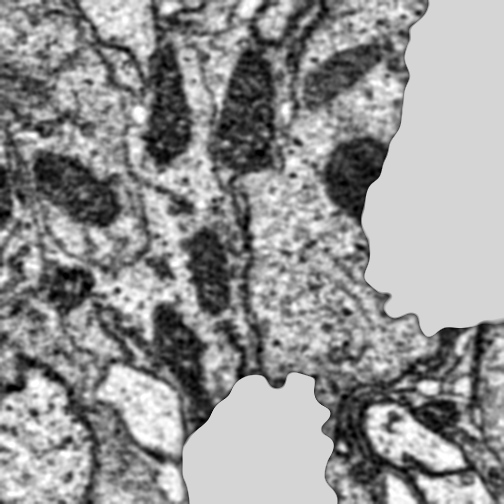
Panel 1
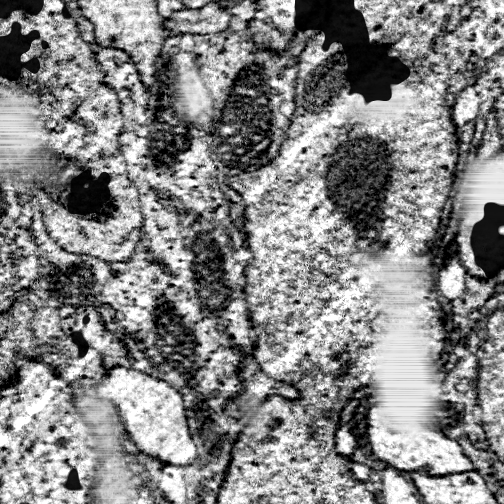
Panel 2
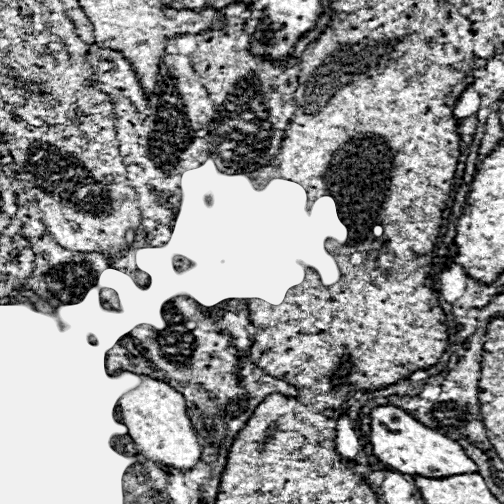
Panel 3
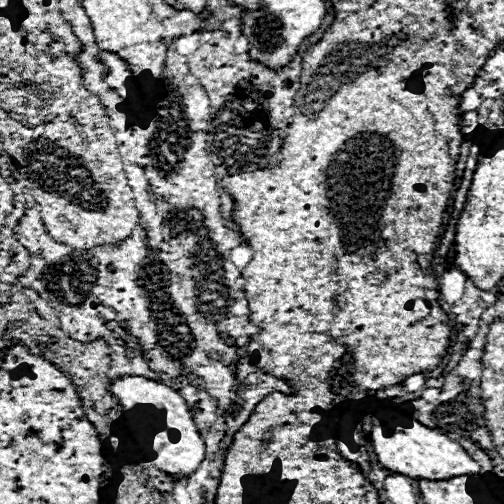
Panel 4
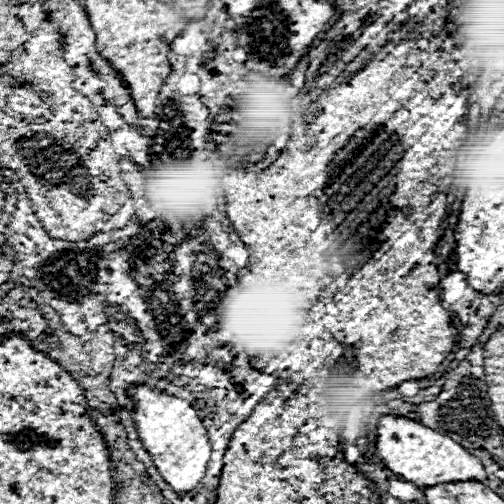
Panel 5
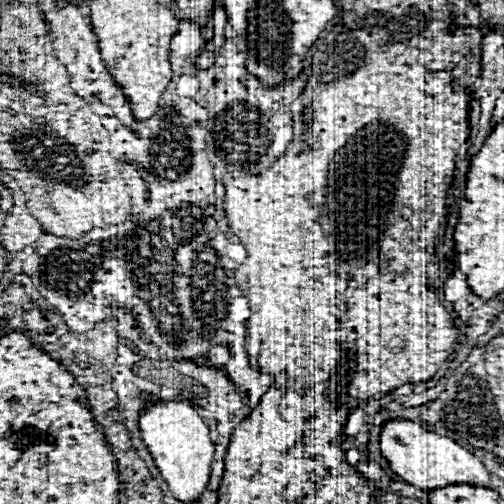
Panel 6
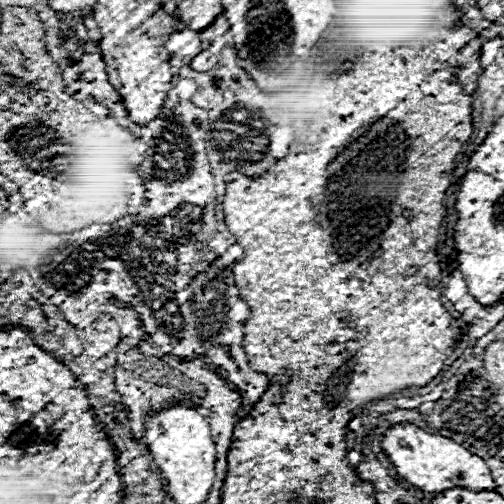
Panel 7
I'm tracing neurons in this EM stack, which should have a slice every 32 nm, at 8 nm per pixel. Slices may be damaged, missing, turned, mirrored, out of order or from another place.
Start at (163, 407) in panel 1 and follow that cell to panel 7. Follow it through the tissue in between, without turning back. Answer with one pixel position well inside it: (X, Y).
(181, 440)

